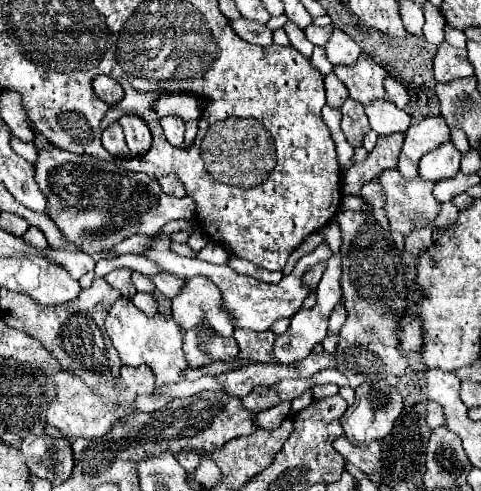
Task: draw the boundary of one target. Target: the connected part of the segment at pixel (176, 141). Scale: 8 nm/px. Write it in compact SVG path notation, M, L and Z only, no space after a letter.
M164 116L160 122L162 122L164 136L168 138L168 142L172 146L182 146L182 142L184 142L184 120L178 116Z

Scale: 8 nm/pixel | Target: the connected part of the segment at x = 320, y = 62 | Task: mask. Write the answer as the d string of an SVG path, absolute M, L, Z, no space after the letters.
M316 46L310 62L312 62L312 66L314 66L320 74L330 74L330 72L332 72L332 66L330 66L326 54L324 54L324 48L318 48L318 46Z

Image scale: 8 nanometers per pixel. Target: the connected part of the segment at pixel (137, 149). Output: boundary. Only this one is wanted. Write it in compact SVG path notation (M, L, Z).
M124 116L120 120L124 134L126 134L126 143L133 157L144 156L151 148L152 135L146 122L138 116Z

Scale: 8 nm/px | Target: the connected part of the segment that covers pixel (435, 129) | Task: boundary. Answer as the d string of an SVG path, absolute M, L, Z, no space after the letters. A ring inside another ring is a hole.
M442 116L424 118L420 124L410 126L404 138L398 172L406 178L418 176L418 160L450 140L450 128Z

